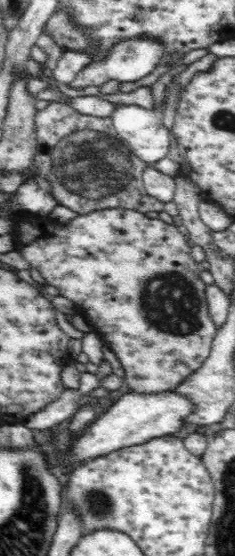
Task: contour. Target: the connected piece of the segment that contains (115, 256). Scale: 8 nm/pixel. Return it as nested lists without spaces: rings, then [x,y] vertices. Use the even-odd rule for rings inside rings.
[[[109,208],[109,210],[97,210],[91,212],[87,216],[79,214],[77,220],[73,220],[71,224],[65,226],[57,226],[49,220],[45,220],[43,224],[37,224],[39,220],[31,220],[31,224],[27,220],[23,220],[17,226],[17,234],[19,234],[19,248],[27,254],[27,260],[31,266],[35,266],[47,280],[47,284],[57,286],[61,290],[63,296],[67,296],[69,300],[73,300],[75,304],[79,304],[76,308],[87,312],[91,316],[91,320],[95,322],[95,330],[107,338],[107,342],[113,346],[110,350],[116,354],[122,370],[124,370],[124,380],[129,384],[130,388],[140,392],[151,391],[173,391],[175,386],[184,381],[194,370],[197,370],[211,352],[213,339],[217,336],[219,326],[211,318],[208,311],[206,299],[205,282],[199,278],[200,266],[193,261],[191,256],[191,247],[187,244],[187,236],[183,236],[175,225],[163,224],[160,219],[149,219],[145,214],[135,210],[127,210],[123,208]]]

